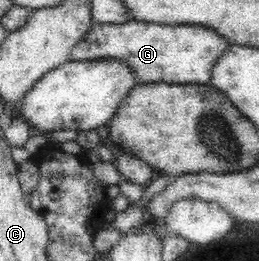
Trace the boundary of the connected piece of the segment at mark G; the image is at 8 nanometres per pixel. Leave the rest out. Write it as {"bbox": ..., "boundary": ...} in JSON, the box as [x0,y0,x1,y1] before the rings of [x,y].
{"bbox":[70,20,230,84],"boundary":[[[134,20],[124,24],[91,21],[90,30],[73,46],[70,58],[90,60],[121,60],[137,82],[168,84],[209,84],[210,71],[216,59],[230,46],[217,32],[202,25],[158,24]]]}

